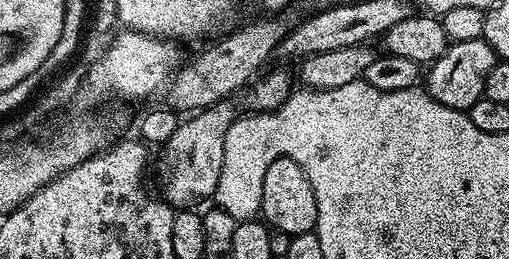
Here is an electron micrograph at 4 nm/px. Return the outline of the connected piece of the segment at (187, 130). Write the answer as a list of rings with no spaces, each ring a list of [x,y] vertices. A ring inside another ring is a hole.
[[[233,98],[221,99],[216,105],[183,118],[176,133],[161,144],[162,156],[158,159],[158,183],[162,186],[161,198],[175,209],[186,209],[197,199],[209,200],[220,181],[220,169],[224,157],[224,137],[234,123]]]

